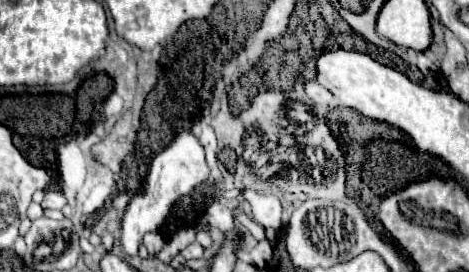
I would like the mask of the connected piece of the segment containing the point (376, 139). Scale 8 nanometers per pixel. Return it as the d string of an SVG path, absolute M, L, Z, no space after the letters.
M349 107L333 109L325 119L341 151L347 153L347 187L363 203L369 219L371 215L375 217L379 213L379 205L385 197L405 189L407 185L431 177L439 177L439 179L453 177L453 169L445 161L429 153L419 155L415 145L411 145L411 137L399 133L397 127L391 127L375 119L367 119Z

